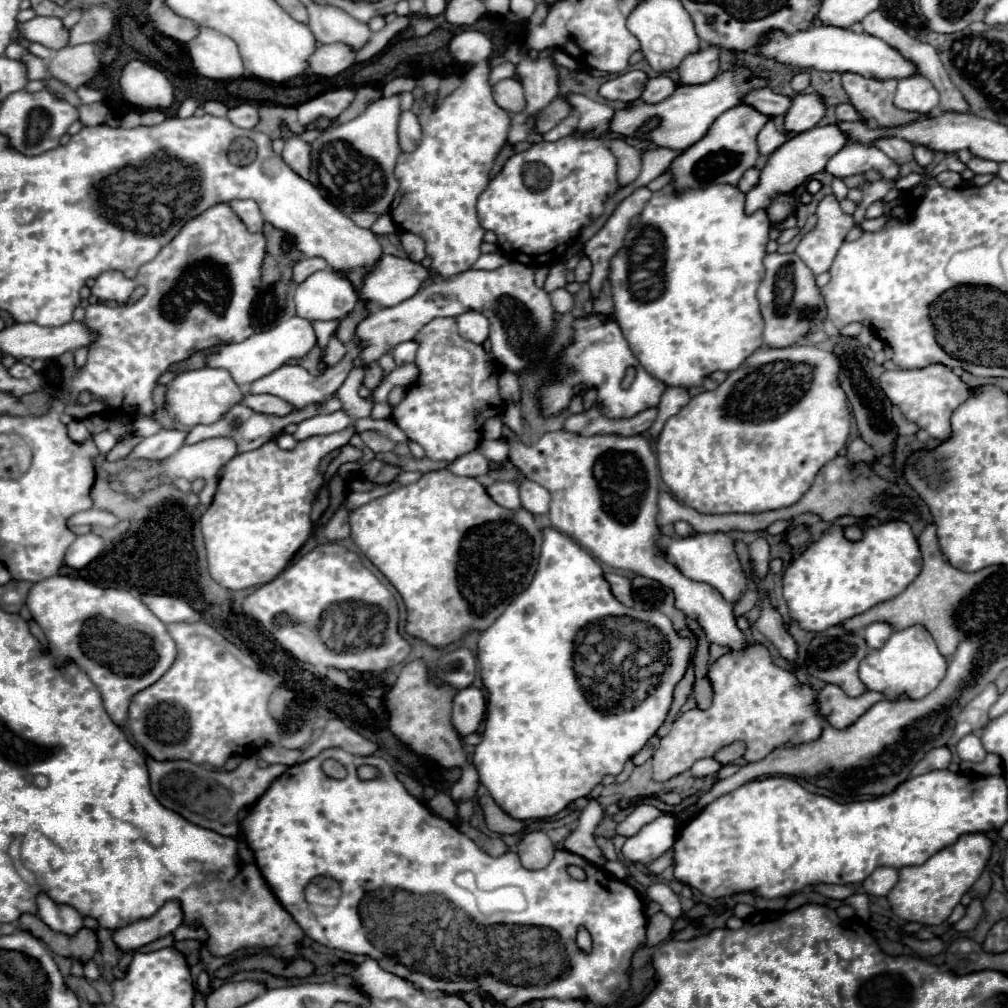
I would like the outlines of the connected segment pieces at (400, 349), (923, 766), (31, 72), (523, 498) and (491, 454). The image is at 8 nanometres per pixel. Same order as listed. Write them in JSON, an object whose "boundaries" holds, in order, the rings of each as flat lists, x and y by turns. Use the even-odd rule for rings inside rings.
{"boundaries":[[[408,340,408,342,402,342,398,344,394,350,392,350,392,356,394,356,394,362,396,366,404,366,404,364,410,364,416,356,416,350,418,350,418,344,414,340]],[[934,748,930,750,924,760,920,760,912,772,912,776,922,776,926,772,934,772,934,770,942,770,942,768,948,768,950,764,950,750,948,748]],[[30,52,26,56,26,60,28,60,28,64,26,64,28,80,46,80,46,62,42,62,40,58,32,56]],[[522,480,518,484,518,490,520,490,520,502,522,502,524,510,532,512,534,516,548,512,550,494,546,488,542,488,540,484,536,484,532,480]],[[482,440,480,446,478,446,478,452,482,452,488,460,494,460,494,462,504,462,508,458,508,448,506,448,506,442,500,442,500,440]]]}

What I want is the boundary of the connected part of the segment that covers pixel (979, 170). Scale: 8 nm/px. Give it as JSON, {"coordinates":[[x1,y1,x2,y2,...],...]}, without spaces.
{"coordinates":[[972,158,966,166,968,166,974,174,996,174,996,172,998,172,998,162,982,160,982,158]]}

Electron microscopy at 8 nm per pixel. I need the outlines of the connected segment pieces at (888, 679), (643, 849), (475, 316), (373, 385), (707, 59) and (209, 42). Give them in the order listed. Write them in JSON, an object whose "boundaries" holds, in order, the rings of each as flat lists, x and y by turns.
{"boundaries":[[[910,626,900,632,892,632,880,650,872,650,860,664,860,680,868,690,882,692,886,700,906,696,920,700,930,694,946,674,946,658,938,652,936,642,922,626]],[[670,814,658,816,646,824,636,836,628,838,622,846,622,856,630,862,650,862,672,848,676,840,676,820]],[[464,312,462,316,456,318,458,322,458,332,462,338,472,340,476,344,482,344,488,338,488,320,480,312]],[[374,362,373,364,370,364,370,366,366,366,365,378,363,381,366,388,376,390,376,388,378,388,378,384,382,382,382,378,384,378,384,370,382,370,382,366,380,366,378,362]],[[704,46,700,52,686,56,678,68,678,74,680,74,678,86,682,86,682,84,708,84,710,80,714,80,714,76,718,76,718,72,720,72,718,52,720,50,714,46]],[[198,26,198,36,190,40,188,54,194,70,200,76,212,80,236,80,244,74,236,44,228,36,222,36,212,28]]]}

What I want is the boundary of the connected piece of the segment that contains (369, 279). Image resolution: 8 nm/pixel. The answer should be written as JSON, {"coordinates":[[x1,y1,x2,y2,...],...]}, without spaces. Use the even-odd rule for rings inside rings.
{"coordinates":[[382,256,382,260,374,266,370,276,366,276,360,296,378,302,380,306,396,306,408,298,412,298,426,280,432,280,436,276,434,270,424,268,420,262,414,262,410,258,398,258,398,256]]}

